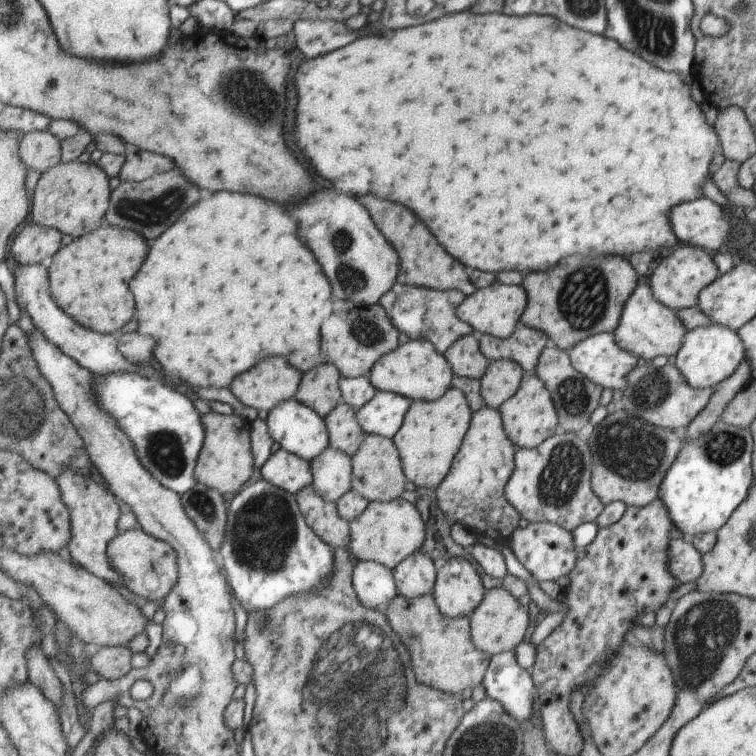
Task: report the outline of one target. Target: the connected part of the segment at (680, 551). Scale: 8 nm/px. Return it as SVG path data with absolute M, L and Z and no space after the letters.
M681 537L669 540L667 548L668 572L679 584L694 582L701 574L701 555L692 547L691 541L685 542Z

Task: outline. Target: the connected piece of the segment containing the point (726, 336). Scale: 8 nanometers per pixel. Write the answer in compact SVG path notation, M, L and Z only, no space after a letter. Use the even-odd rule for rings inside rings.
M711 323L707 327L697 327L687 332L680 350L676 352L673 366L681 372L691 388L711 389L733 374L744 355L745 348L736 330Z

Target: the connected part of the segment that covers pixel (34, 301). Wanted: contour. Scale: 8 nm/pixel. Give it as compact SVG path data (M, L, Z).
M12 262L10 265L12 265L11 271L15 282L15 297L19 308L28 314L37 330L44 333L47 339L59 346L70 357L73 357L83 368L89 369L95 376L112 375L117 371L138 372L146 377L159 376L159 374L155 374L155 369L152 367L142 369L133 366L121 352L118 344L118 335L95 332L85 328L72 316L69 316L57 304L52 295L50 272L43 264L24 265Z

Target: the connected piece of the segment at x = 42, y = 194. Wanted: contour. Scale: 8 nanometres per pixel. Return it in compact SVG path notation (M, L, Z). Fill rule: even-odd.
M77 159L59 163L41 174L32 197L33 222L55 227L74 238L96 231L105 223L112 200L110 176L96 162Z

